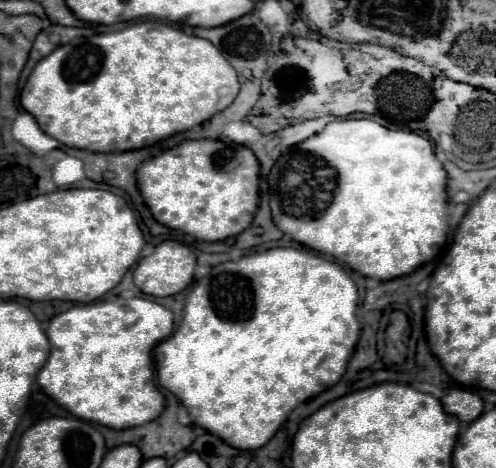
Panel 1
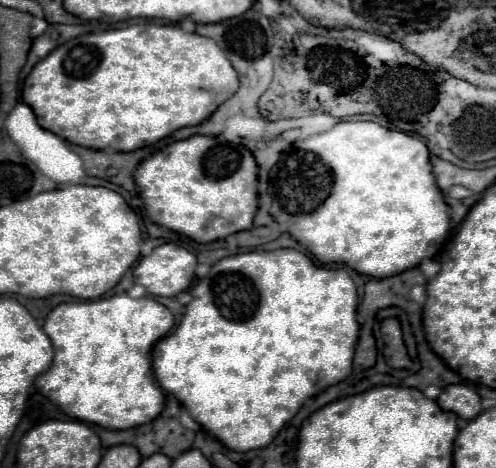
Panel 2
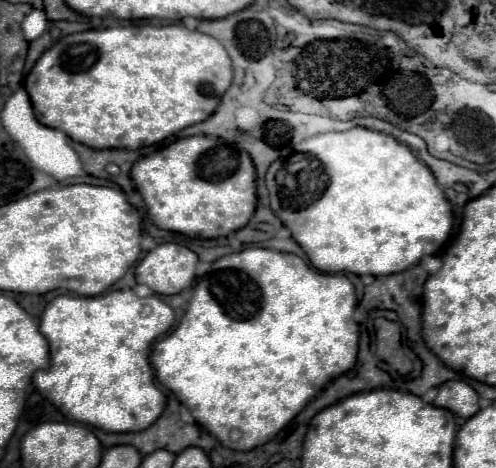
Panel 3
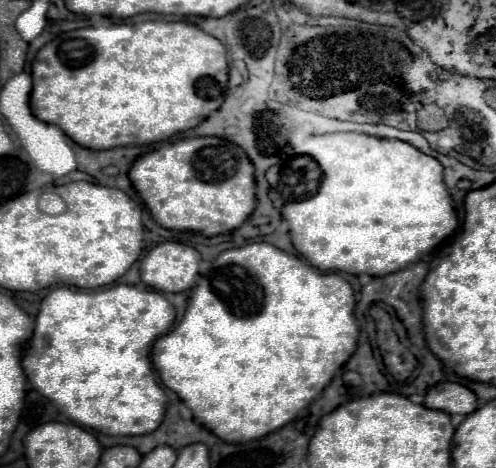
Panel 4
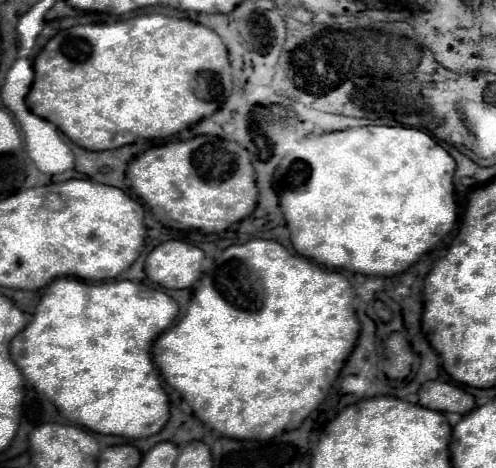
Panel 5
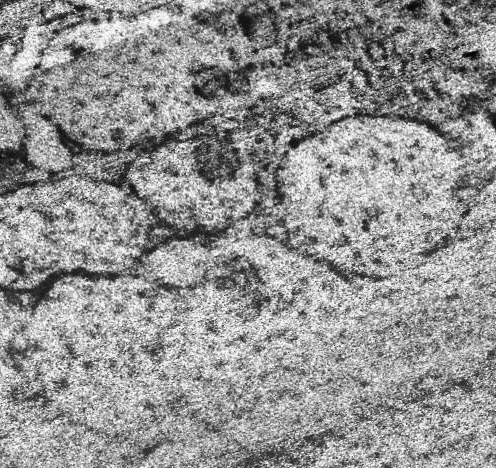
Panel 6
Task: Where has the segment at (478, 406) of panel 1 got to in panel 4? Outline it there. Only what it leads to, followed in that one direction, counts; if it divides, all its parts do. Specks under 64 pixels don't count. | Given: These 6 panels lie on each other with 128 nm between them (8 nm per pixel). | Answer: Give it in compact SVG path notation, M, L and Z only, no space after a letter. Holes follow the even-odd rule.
M440 382L428 390L424 398L426 408L444 410L448 414L472 414L478 408L478 398L470 388L458 382Z

